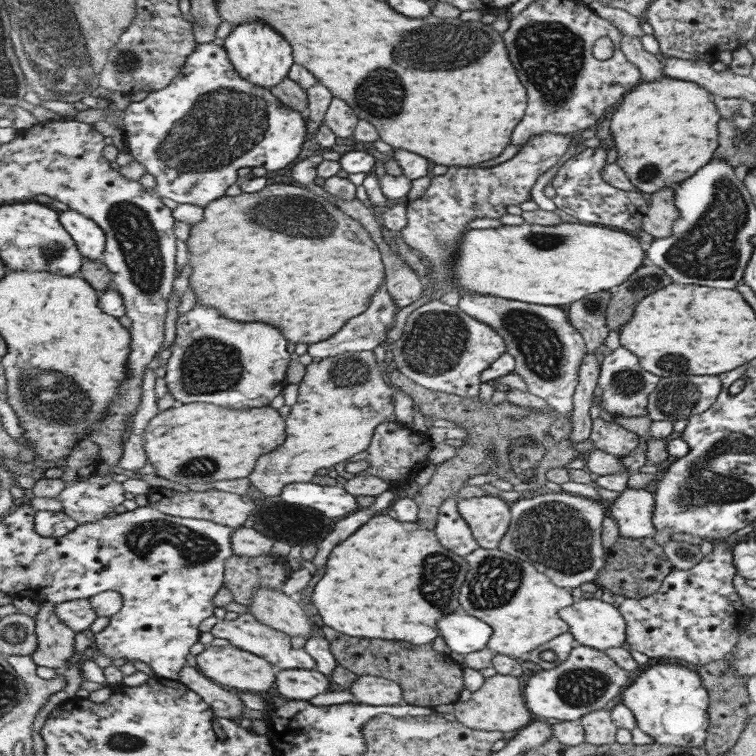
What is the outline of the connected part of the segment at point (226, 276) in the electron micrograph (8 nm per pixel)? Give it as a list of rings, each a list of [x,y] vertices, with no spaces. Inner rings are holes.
[[[273,182],[260,192],[225,196],[208,204],[204,215],[205,220],[192,227],[187,242],[192,267],[189,285],[195,289],[198,299],[221,310],[227,318],[273,322],[273,326],[281,326],[281,332],[289,342],[317,343],[331,338],[349,320],[363,315],[371,307],[379,288],[386,286],[383,254],[369,230],[339,210],[335,203],[301,184]],[[297,246],[317,252],[297,252]]]

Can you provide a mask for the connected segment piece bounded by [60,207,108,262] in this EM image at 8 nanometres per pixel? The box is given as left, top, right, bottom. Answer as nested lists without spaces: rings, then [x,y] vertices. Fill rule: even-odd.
[[[70,207],[60,212],[60,221],[72,234],[84,259],[103,261],[108,246],[108,235],[92,218]]]

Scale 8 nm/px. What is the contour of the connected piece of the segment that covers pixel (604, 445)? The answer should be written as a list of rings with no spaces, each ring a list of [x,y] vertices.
[[[601,418],[591,424],[589,439],[596,449],[616,457],[627,456],[639,442],[635,433]]]

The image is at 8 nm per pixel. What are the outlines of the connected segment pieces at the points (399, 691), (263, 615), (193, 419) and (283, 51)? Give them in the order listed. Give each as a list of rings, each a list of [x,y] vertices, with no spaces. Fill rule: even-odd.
[[[365,675],[349,688],[359,703],[371,706],[399,706],[405,704],[404,687],[390,678]]]
[[[261,588],[253,596],[248,610],[261,622],[289,636],[313,638],[313,623],[305,615],[303,606],[295,596],[287,596],[282,590]]]
[[[204,402],[176,404],[155,415],[143,432],[145,449],[149,455],[149,463],[155,468],[155,474],[170,481],[186,486],[186,484],[209,484],[215,481],[235,480],[251,477],[257,460],[263,454],[277,450],[288,437],[288,422],[278,409],[265,406],[252,409],[231,409],[224,406],[213,406]]]
[[[243,22],[237,25],[224,40],[224,47],[241,77],[269,90],[281,84],[295,64],[293,46],[289,40],[285,40],[273,26],[265,22]]]

